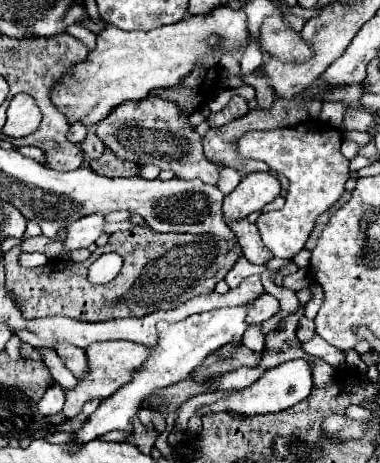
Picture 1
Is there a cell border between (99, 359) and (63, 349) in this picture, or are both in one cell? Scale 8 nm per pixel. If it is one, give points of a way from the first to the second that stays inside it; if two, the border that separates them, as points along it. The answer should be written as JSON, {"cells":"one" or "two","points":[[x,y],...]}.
{"cells":"two","points":[[77,379],[85,379],[85,377],[89,375],[89,359],[87,359],[84,349]]}

